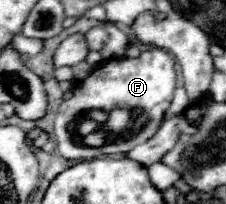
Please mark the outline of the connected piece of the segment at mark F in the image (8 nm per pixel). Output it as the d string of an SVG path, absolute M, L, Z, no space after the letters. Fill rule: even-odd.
M146 48L136 58L106 60L102 66L94 68L88 74L88 78L84 78L82 82L78 82L74 86L70 100L64 100L60 104L60 108L56 112L56 120L54 120L54 138L56 138L56 144L58 144L58 154L68 158L68 160L94 160L94 158L100 158L100 156L126 156L134 146L150 140L158 132L158 128L160 128L160 124L162 124L162 120L164 120L164 116L170 108L174 88L176 88L174 60L162 48ZM94 108L100 108L100 110L106 110L106 112L110 112L114 108L128 108L128 110L140 108L148 116L148 124L142 128L142 134L136 134L134 138L130 138L126 142L104 144L100 148L74 144L72 134L68 130L68 124L76 116L80 116L82 112L88 112L88 110L94 110Z

